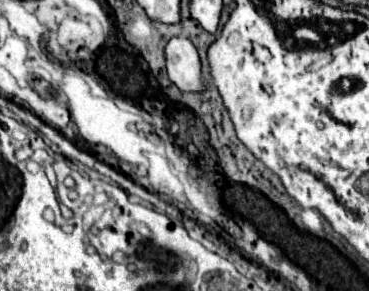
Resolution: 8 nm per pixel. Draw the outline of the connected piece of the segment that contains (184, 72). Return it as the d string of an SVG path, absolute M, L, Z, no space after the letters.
M171 37L165 45L165 63L169 79L181 91L203 91L201 61L197 49L187 37Z

